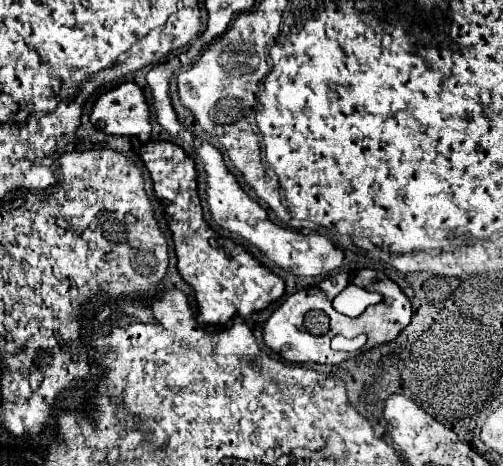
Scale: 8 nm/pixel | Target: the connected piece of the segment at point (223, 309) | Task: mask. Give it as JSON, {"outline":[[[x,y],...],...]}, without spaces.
{"outline":[[[156,140],[140,144],[138,154],[144,166],[150,170],[158,200],[164,204],[168,228],[176,244],[180,276],[196,290],[200,312],[198,322],[210,330],[214,324],[264,310],[274,300],[278,300],[284,294],[284,280],[260,264],[244,246],[230,240],[222,240],[220,248],[212,248],[208,244],[208,238],[214,236],[214,230],[204,222],[202,216],[194,160],[178,144]]]}

